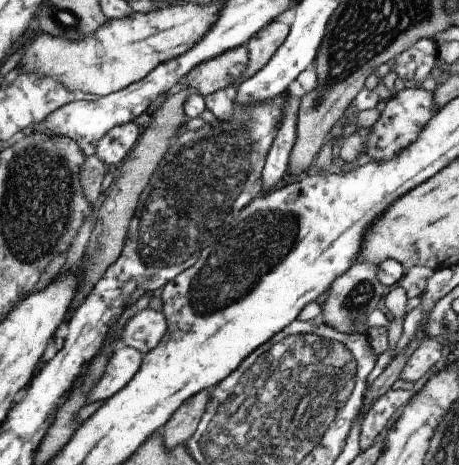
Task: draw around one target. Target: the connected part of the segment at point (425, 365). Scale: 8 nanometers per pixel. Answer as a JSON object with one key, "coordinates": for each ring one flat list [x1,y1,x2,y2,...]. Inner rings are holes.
{"coordinates":[[426,336,420,340,413,352,409,354,403,368,400,369,399,378,410,382,422,378,440,358,441,346,441,342,437,342,435,337]]}

